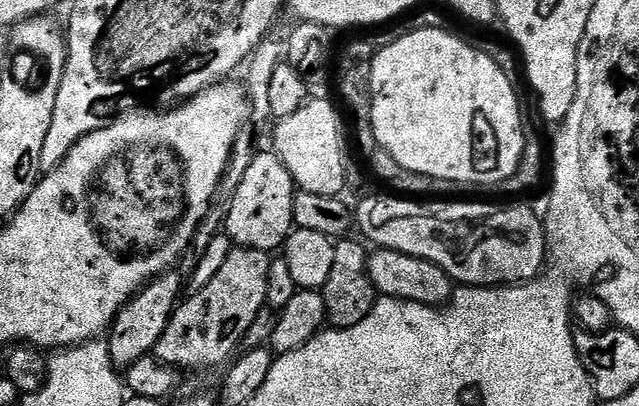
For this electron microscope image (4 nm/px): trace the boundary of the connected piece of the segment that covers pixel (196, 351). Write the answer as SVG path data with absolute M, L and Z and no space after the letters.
M249 247L233 249L222 269L218 269L214 281L210 281L206 289L191 292L187 296L189 299L177 306L158 341L154 352L156 358L185 372L204 371L207 367L223 368L243 344L250 321L265 310L266 277L271 264L272 259L267 251L255 251Z

